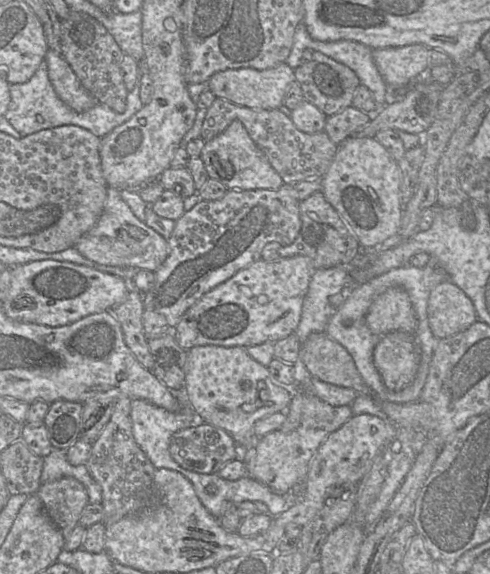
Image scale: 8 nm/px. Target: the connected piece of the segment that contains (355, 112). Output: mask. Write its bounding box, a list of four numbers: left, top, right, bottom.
[324,106,370,145]

